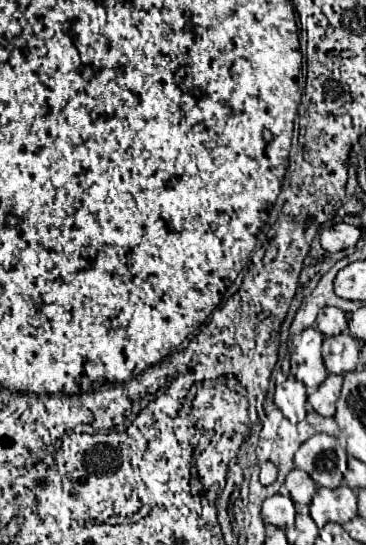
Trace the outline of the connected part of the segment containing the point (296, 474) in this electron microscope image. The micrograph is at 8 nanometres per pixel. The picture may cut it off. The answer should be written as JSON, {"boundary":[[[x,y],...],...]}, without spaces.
{"boundary":[[[297,468],[289,472],[289,476],[285,478],[285,486],[287,486],[293,502],[299,502],[299,504],[309,504],[317,490],[317,484],[313,482],[313,478],[309,478],[309,474],[305,474],[303,470],[297,470]]]}

